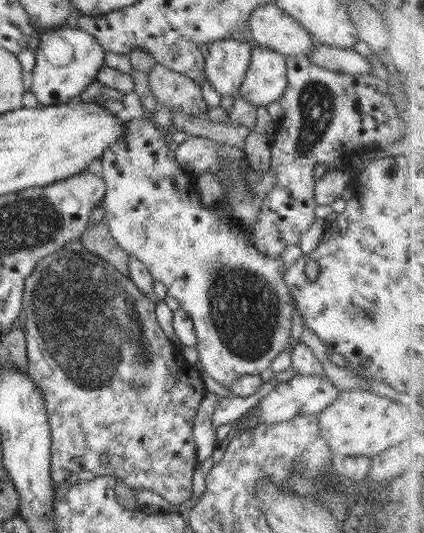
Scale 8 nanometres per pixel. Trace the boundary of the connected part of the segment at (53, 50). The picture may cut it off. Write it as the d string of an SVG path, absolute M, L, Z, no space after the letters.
M73 22L40 31L33 45L33 52L37 59L29 91L44 106L77 99L85 91L85 87L96 80L99 70L104 66L106 55L95 37L75 27Z

